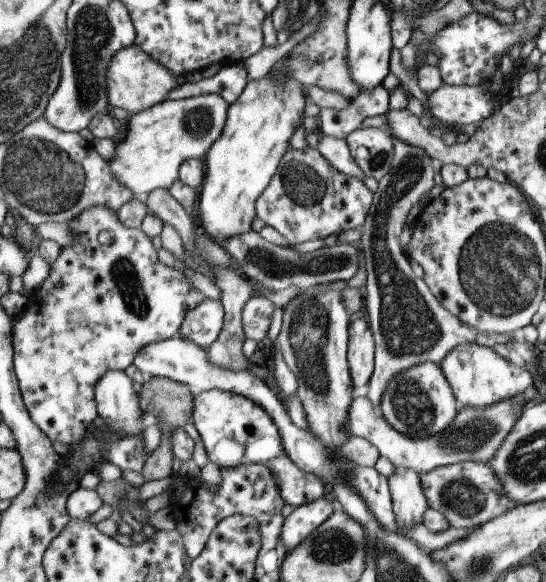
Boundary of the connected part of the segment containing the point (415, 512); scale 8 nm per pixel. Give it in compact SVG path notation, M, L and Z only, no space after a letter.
M405 469L401 474L391 473L386 481L394 518L401 534L404 534L405 529L421 522L422 514L428 507L420 485L420 475Z

